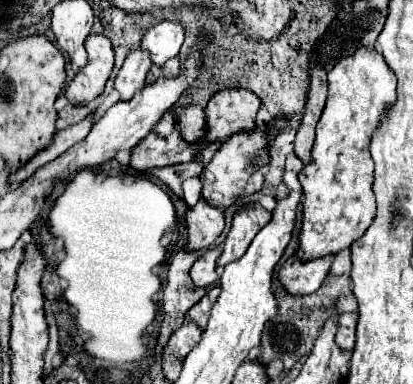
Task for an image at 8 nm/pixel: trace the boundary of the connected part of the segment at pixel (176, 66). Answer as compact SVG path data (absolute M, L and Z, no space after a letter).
M179 58L169 60L169 64L165 64L165 68L155 68L155 66L151 66L149 76L147 76L147 84L153 84L157 78L175 78L175 76L179 76L179 72L181 72L181 62L179 62Z

